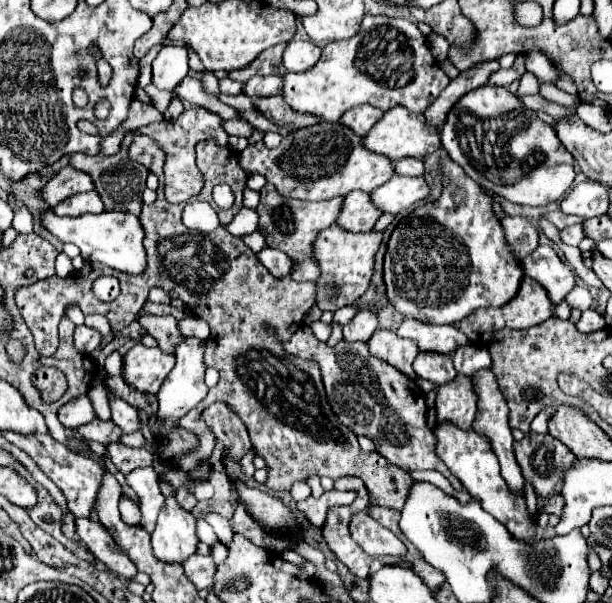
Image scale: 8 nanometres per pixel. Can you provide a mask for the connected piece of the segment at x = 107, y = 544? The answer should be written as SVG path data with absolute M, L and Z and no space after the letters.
M77 518L77 536L81 542L85 542L91 554L117 576L131 578L137 572L131 560L127 560L127 554L111 540L111 534L107 532L107 528L103 528L101 522Z

